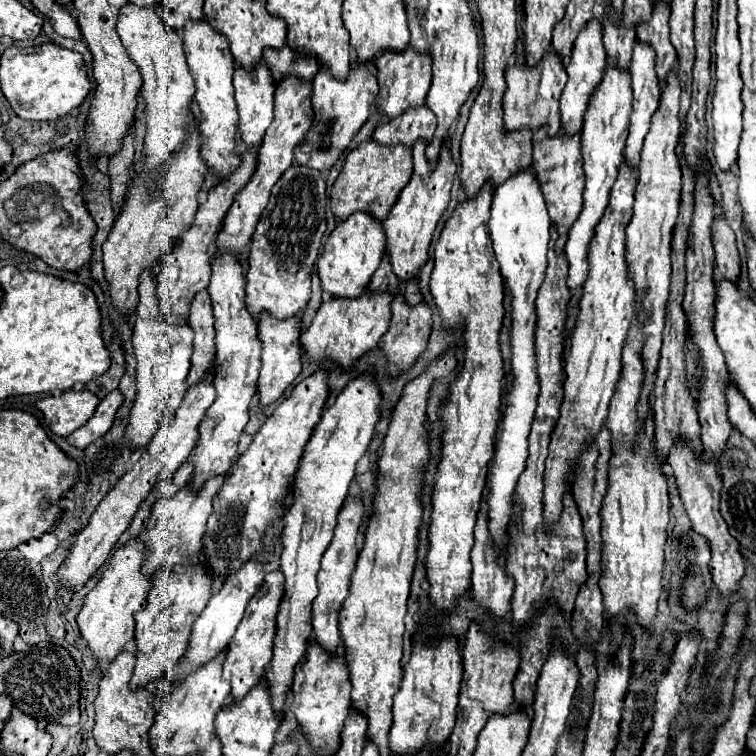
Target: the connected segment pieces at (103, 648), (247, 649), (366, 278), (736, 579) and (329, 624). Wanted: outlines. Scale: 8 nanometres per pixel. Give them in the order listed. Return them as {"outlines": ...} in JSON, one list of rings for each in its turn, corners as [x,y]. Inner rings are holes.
{"outlines":[[[[136,539],[128,541],[122,549],[116,549],[110,557],[100,581],[92,591],[88,591],[84,605],[76,617],[78,629],[82,639],[86,641],[88,649],[92,651],[92,657],[98,665],[104,661],[110,663],[118,653],[126,649],[130,641],[134,641],[134,613],[144,609],[146,595],[152,587],[150,577],[144,577],[140,573],[140,565],[146,557],[146,545]]],[[[280,569],[268,573],[268,577],[264,579],[264,585],[256,591],[256,597],[252,597],[252,601],[248,603],[248,609],[226,649],[222,677],[230,681],[234,701],[240,701],[240,697],[244,697],[266,673],[266,667],[272,657],[274,635],[276,635],[276,613],[282,601],[282,583],[284,583],[284,575]]],[[[354,213],[346,221],[338,223],[336,229],[330,233],[324,251],[316,263],[322,291],[328,297],[342,297],[342,299],[356,299],[364,295],[374,271],[382,261],[384,245],[386,241],[382,233],[382,223],[370,217],[368,213]]],[[[678,443],[672,447],[670,455],[668,455],[668,463],[674,469],[674,477],[676,477],[676,485],[680,491],[680,499],[684,503],[684,509],[692,521],[692,529],[696,529],[700,535],[708,537],[710,549],[712,549],[712,561],[710,561],[710,573],[714,577],[714,585],[720,591],[722,597],[730,597],[740,589],[740,581],[744,577],[744,561],[742,555],[738,551],[738,541],[732,539],[732,535],[728,533],[726,521],[720,515],[720,489],[722,489],[722,481],[720,481],[720,473],[716,469],[714,463],[704,463],[702,459],[696,461],[692,451],[688,451],[688,447],[684,443]]],[[[348,497],[344,503],[344,509],[338,515],[334,539],[322,557],[322,567],[318,573],[320,593],[312,603],[312,615],[314,615],[312,625],[314,625],[314,635],[316,635],[318,645],[322,645],[322,649],[326,649],[330,655],[336,655],[340,649],[340,633],[338,633],[336,617],[338,617],[340,605],[344,603],[344,597],[348,597],[352,565],[356,565],[356,553],[358,553],[356,539],[358,539],[358,531],[360,531],[360,521],[362,521],[362,503],[356,497]]]]}

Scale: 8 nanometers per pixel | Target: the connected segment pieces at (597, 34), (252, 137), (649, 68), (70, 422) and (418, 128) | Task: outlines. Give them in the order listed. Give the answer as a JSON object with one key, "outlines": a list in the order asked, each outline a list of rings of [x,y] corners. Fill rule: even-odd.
{"outlines":[[[[590,21],[578,33],[572,55],[566,63],[568,83],[560,97],[560,121],[562,121],[562,131],[566,135],[576,135],[582,129],[582,119],[588,107],[588,97],[592,97],[592,89],[596,89],[596,85],[600,83],[600,77],[604,77],[604,65],[606,65],[606,51],[602,45],[602,25],[598,21]]],[[[258,63],[252,71],[244,71],[242,67],[234,69],[234,87],[236,87],[236,105],[238,105],[238,113],[240,113],[240,135],[242,141],[246,143],[246,147],[260,147],[262,145],[262,137],[268,129],[268,125],[272,123],[272,103],[274,103],[274,83],[272,83],[272,75],[268,73],[268,67],[264,63]]],[[[638,43],[634,45],[634,57],[630,63],[630,73],[632,73],[632,115],[630,115],[630,129],[628,129],[628,139],[626,139],[626,147],[624,147],[624,161],[636,171],[638,161],[640,161],[640,151],[642,151],[642,143],[644,137],[650,129],[652,123],[652,115],[658,109],[660,103],[660,87],[658,87],[658,77],[654,71],[654,57],[656,53],[652,51],[652,47]]],[[[66,391],[62,395],[50,395],[36,403],[42,411],[44,427],[56,435],[68,437],[72,431],[82,427],[94,413],[98,397],[90,391]]],[[[418,107],[418,109],[408,109],[400,117],[378,125],[374,129],[372,139],[388,147],[392,145],[414,147],[414,143],[420,139],[430,143],[434,129],[436,129],[434,113],[430,113],[428,107]]]]}

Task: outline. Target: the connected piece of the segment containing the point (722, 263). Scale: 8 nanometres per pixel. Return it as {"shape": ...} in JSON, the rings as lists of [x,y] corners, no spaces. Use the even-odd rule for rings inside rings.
{"shape":[[[716,217],[712,223],[712,245],[714,245],[714,281],[720,283],[722,279],[738,281],[740,273],[740,257],[734,241],[734,231],[728,227],[724,217]]]}

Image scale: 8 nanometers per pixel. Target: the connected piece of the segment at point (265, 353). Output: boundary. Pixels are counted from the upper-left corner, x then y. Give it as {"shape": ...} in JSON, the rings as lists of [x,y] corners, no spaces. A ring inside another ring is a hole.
{"shape":[[[264,313],[258,321],[258,333],[262,343],[262,369],[258,379],[258,397],[260,407],[268,407],[276,399],[284,395],[284,391],[290,387],[290,383],[298,377],[302,369],[302,355],[300,355],[300,319],[284,319],[276,321],[268,313]]]}

